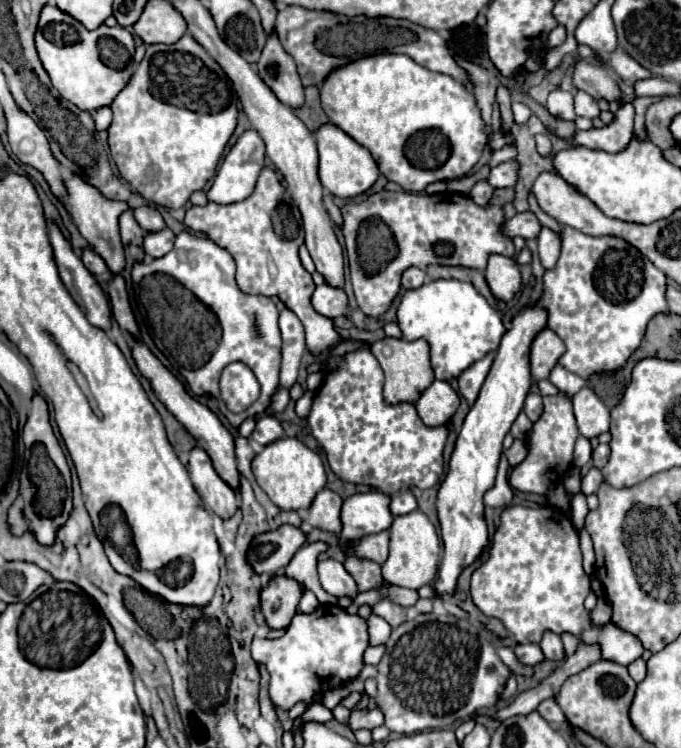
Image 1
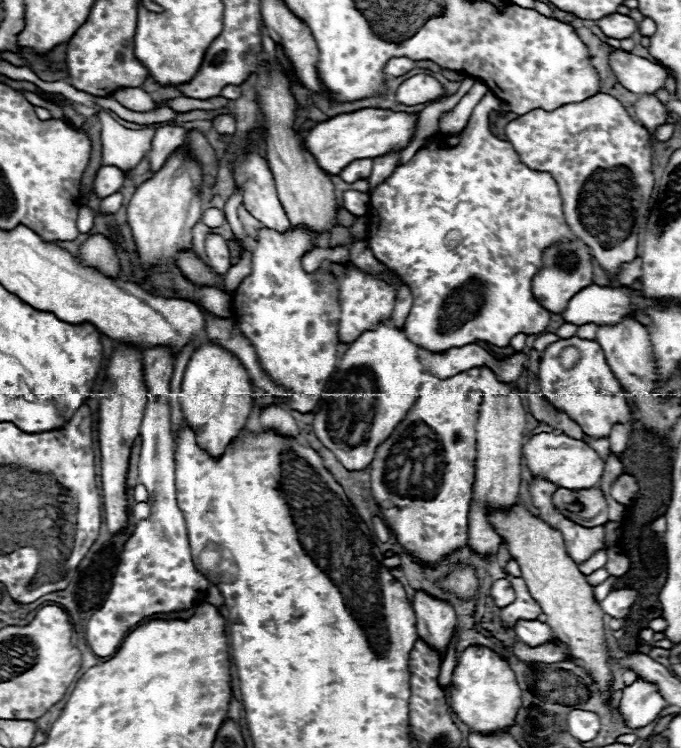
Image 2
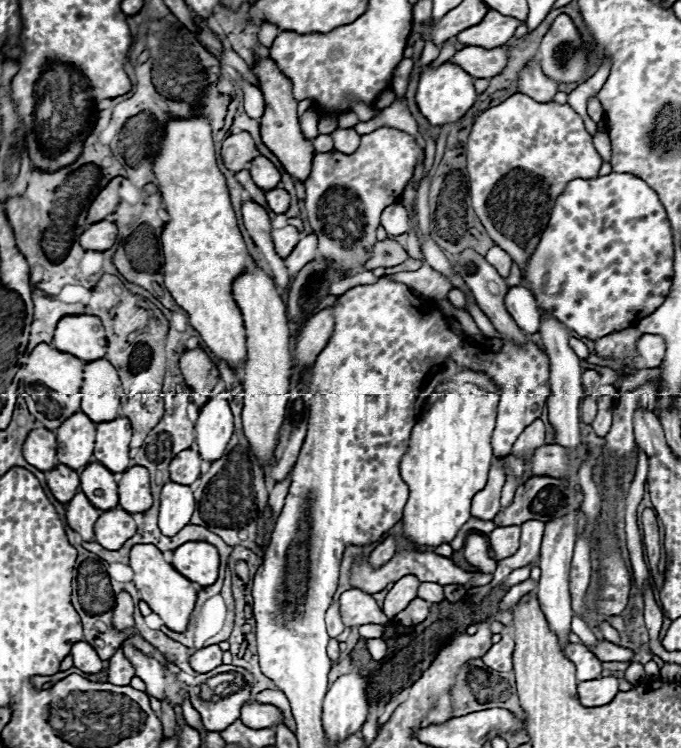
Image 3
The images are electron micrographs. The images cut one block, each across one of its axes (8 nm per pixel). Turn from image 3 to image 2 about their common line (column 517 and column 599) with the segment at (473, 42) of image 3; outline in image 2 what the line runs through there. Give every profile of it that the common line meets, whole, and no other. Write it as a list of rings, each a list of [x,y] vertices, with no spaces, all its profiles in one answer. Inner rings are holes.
[[[608,14],[600,20],[596,20],[594,24],[602,30],[604,36],[616,38],[616,40],[628,38],[638,30],[638,24],[630,16],[622,16],[622,14]]]

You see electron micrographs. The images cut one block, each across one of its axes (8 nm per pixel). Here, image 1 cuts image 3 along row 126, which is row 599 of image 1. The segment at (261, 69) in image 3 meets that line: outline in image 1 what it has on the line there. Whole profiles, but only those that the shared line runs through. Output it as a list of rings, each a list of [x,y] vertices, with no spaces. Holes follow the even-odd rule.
[[[274,574],[262,588],[262,614],[272,630],[288,628],[302,598],[302,586],[290,576]]]

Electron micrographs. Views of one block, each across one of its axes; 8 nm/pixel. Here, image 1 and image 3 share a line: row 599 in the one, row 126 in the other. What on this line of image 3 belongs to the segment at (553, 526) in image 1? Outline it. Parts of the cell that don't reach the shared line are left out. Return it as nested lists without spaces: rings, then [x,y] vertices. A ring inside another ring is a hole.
[[[514,94],[500,106],[482,112],[466,146],[470,200],[490,238],[522,268],[548,224],[552,204],[568,180],[598,176],[602,158],[570,104],[534,102]]]

